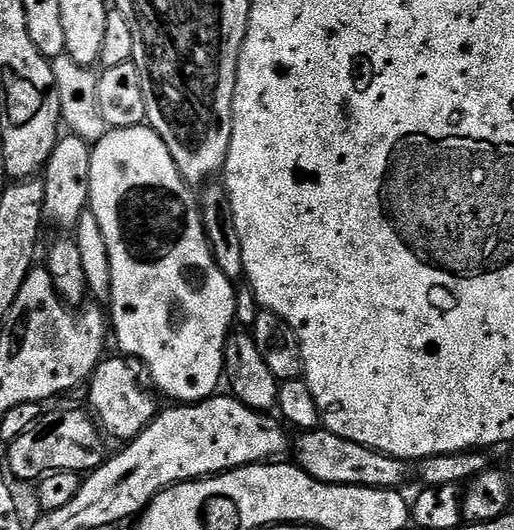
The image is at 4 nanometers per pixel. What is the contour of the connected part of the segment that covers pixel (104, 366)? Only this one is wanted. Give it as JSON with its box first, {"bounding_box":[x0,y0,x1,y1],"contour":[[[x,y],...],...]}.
{"bounding_box":[87,355,159,442],"contour":[[[116,355],[102,359],[93,375],[89,377],[87,389],[89,388],[89,402],[93,406],[92,413],[99,421],[100,427],[104,431],[106,428],[115,439],[121,440],[117,442],[128,442],[149,425],[159,411],[159,404],[153,401],[154,393],[149,393],[141,385],[136,370],[128,364],[130,361],[124,355]]]}

